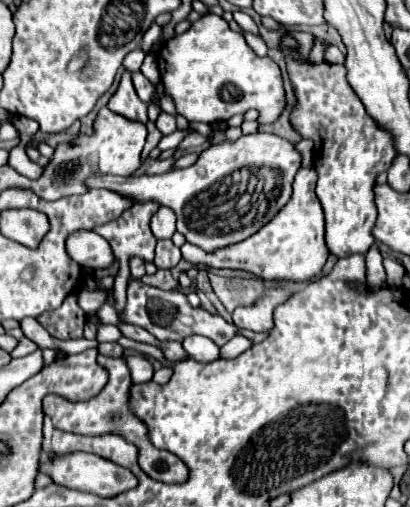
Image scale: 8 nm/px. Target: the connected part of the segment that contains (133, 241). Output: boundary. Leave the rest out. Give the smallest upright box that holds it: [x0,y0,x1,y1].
[94,202,160,312]

